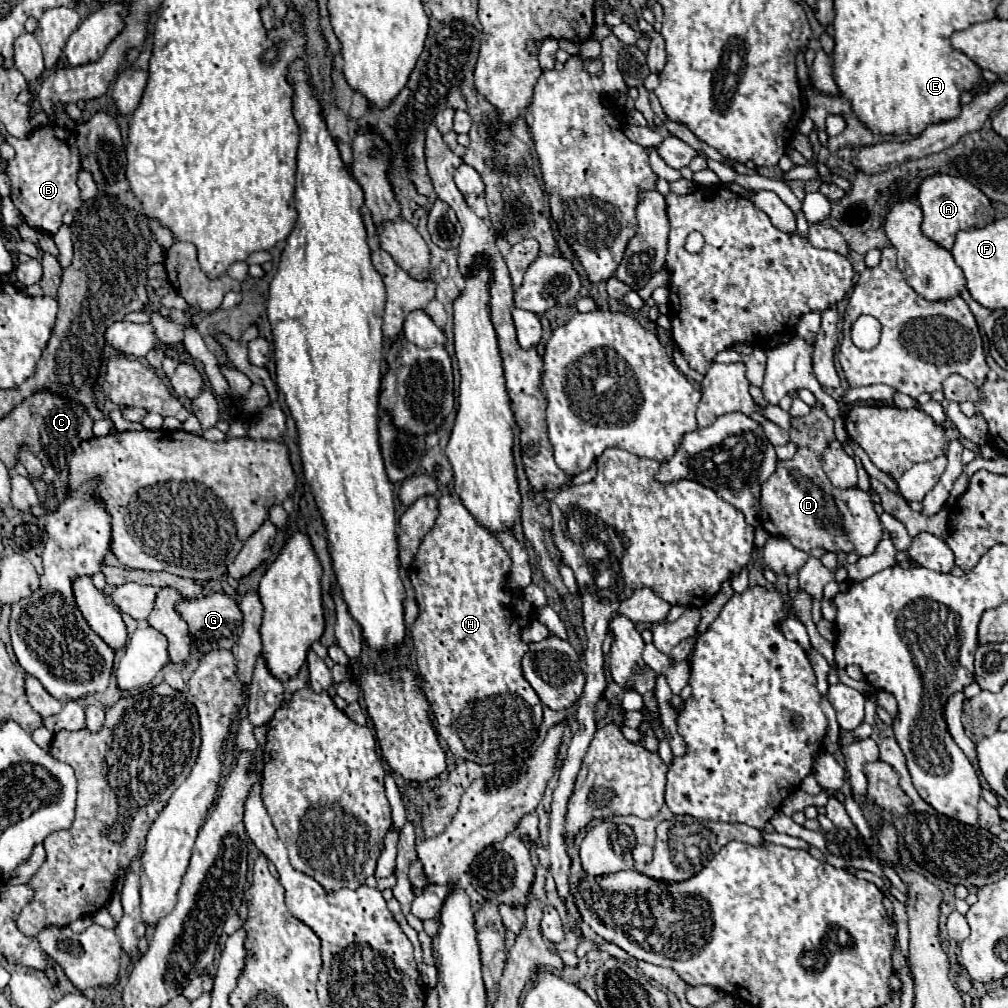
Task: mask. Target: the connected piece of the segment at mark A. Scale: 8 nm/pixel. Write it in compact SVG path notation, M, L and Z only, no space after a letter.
M938 174L938 176L926 178L920 186L918 202L924 212L924 220L922 220L924 236L946 250L954 246L954 238L960 230L984 228L986 224L994 222L994 214L996 214L990 200L976 186L972 186L968 180L958 176Z

